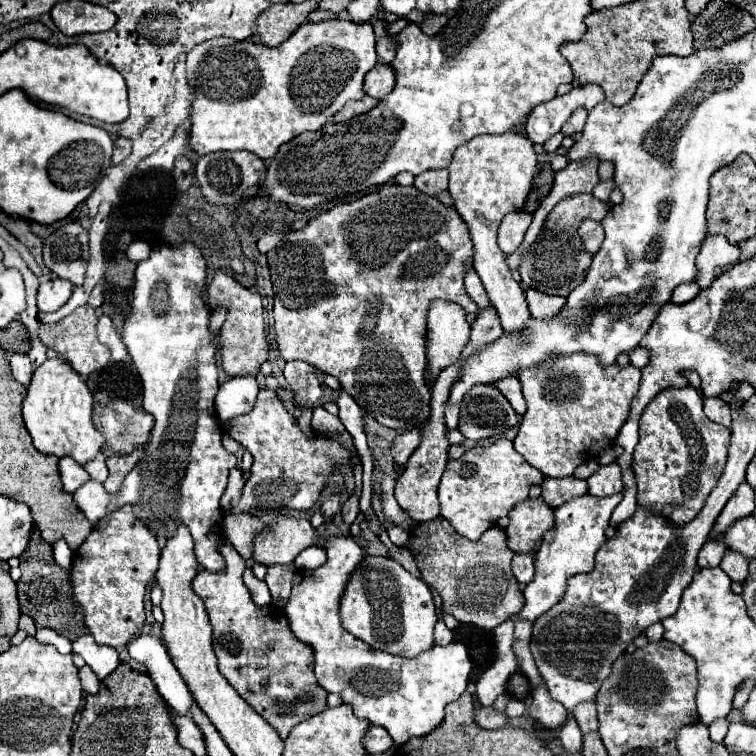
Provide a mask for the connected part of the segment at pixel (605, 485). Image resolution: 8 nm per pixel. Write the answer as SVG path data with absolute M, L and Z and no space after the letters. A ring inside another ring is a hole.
M616 462L600 466L586 482L588 482L588 492L592 496L612 496L622 492L622 478Z

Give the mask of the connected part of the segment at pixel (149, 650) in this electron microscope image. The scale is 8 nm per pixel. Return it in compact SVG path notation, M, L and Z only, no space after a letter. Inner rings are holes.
M138 636L128 644L130 656L146 666L148 676L156 684L160 696L172 706L178 714L190 714L192 694L188 692L186 682L180 678L180 672L172 664L172 658L164 646L162 636Z

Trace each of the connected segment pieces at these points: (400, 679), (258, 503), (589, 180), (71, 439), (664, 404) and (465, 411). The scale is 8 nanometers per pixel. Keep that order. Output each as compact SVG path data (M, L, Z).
M350 536L329 538L324 548L328 560L316 570L296 572L284 608L294 636L314 650L314 674L318 684L326 692L340 694L342 702L350 704L358 718L386 728L396 744L432 732L444 720L444 706L458 700L466 690L472 670L466 646L460 642L446 646L434 644L416 658L404 658L374 650L360 638L348 634L340 624L338 604L352 570L364 558L364 548Z
M268 388L260 390L252 412L222 420L222 430L234 440L238 440L254 456L252 474L242 490L242 500L236 508L230 508L226 512L250 512L250 508L310 510L316 504L320 492L324 490L330 470L342 462L354 464L356 458L360 458L356 449L356 454L350 454L334 440L308 440L300 432L296 420L282 406L276 392Z
M588 158L588 160L574 160L570 162L564 170L556 172L556 180L554 180L554 188L552 192L542 200L540 208L534 212L534 222L526 232L526 238L522 242L522 246L506 256L506 264L510 270L518 270L520 262L524 260L524 252L534 244L534 240L540 234L540 228L546 220L546 216L550 214L550 210L566 196L570 194L584 194L584 192L592 192L594 186L600 182L598 176L598 158Z
M52 358L34 370L22 414L32 442L42 454L56 458L70 456L78 464L86 464L94 460L104 446L104 436L92 424L92 394L86 382L60 358Z
M666 388L646 406L640 418L640 440L632 470L638 484L638 502L664 514L674 524L690 522L704 506L726 464L730 428L708 420L696 388Z
M492 384L472 386L460 406L458 430L468 440L484 440L500 436L518 424L518 414L512 410L504 394Z

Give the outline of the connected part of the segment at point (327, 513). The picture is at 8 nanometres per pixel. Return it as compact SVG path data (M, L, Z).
M330 494L330 496L322 502L320 510L324 512L324 520L328 520L330 516L334 516L334 514L340 510L340 494Z

